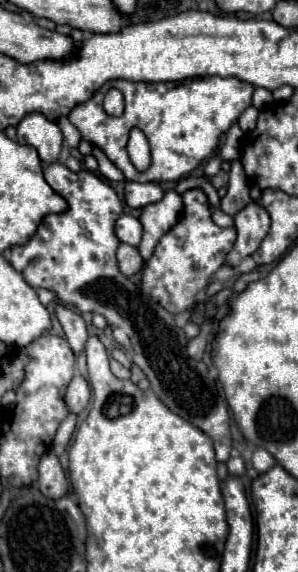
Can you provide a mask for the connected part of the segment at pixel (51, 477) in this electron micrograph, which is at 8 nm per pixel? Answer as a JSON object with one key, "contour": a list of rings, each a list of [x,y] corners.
{"contour":[[[47,451],[39,461],[39,491],[49,499],[61,499],[67,495],[69,485],[65,479],[65,473],[61,469],[61,463],[53,451]]]}

